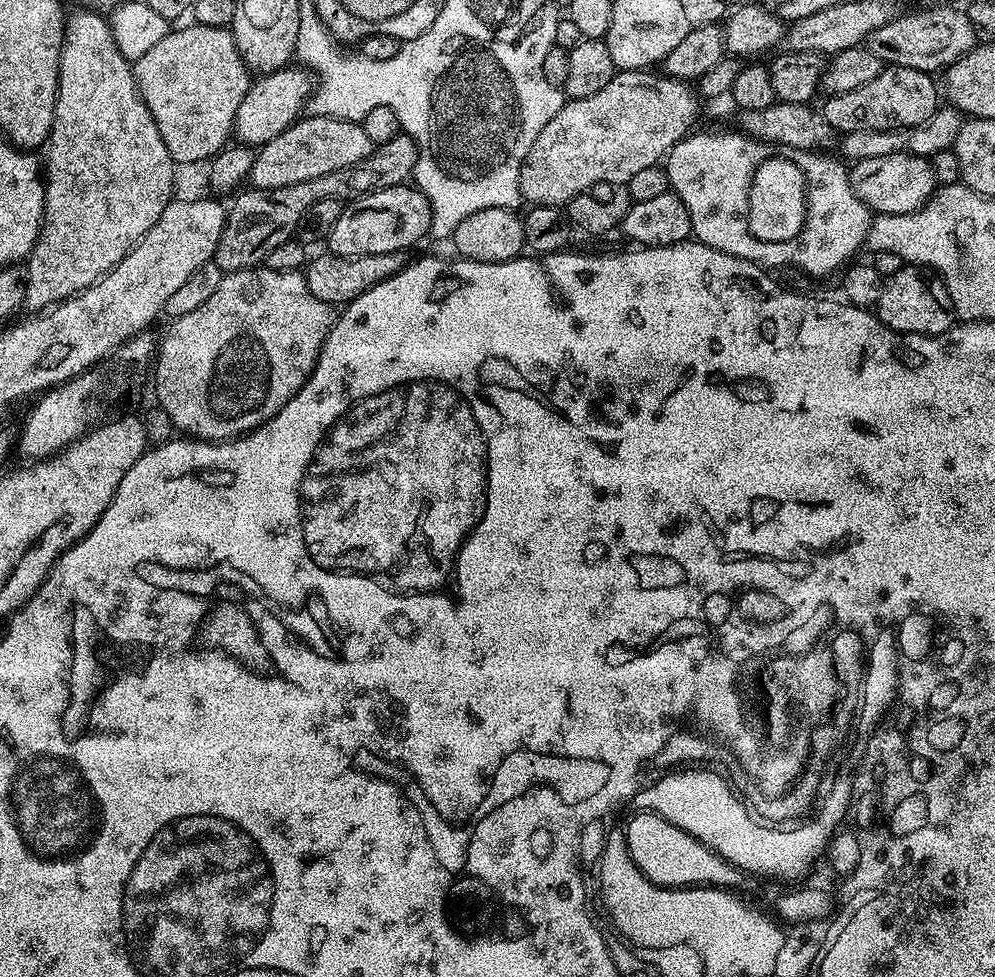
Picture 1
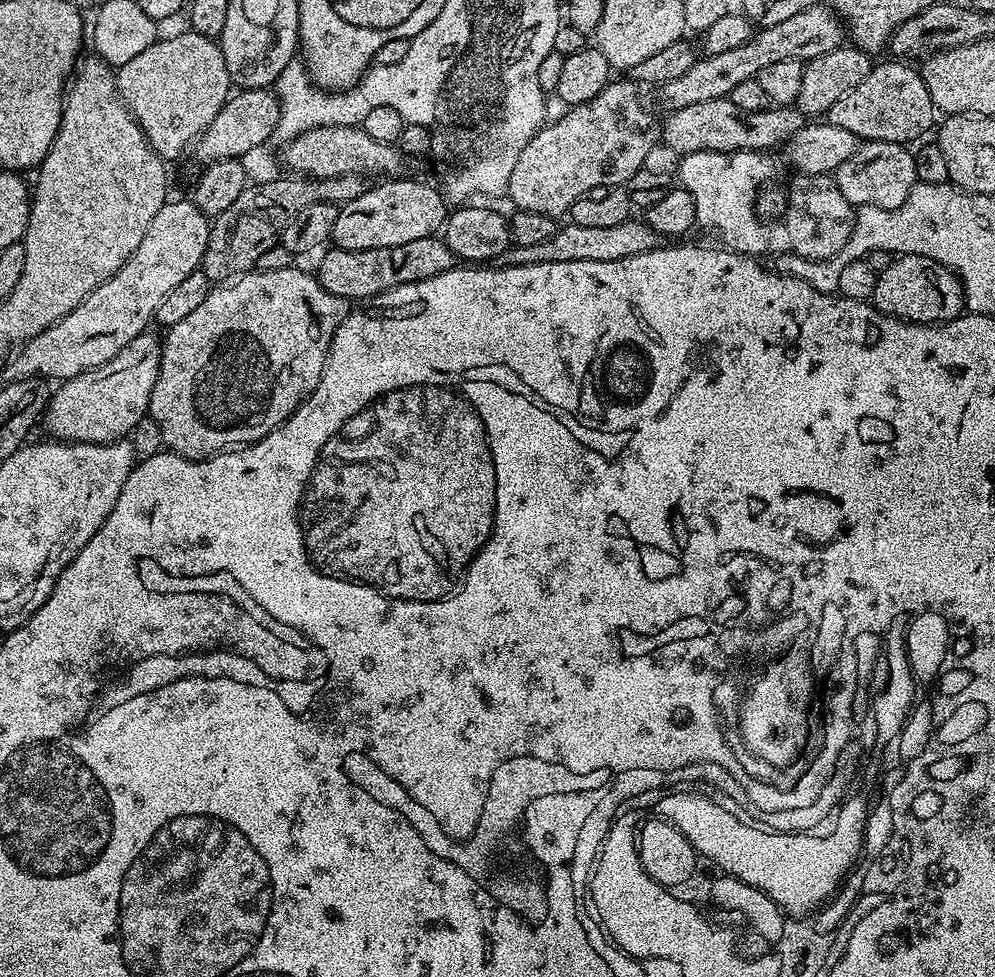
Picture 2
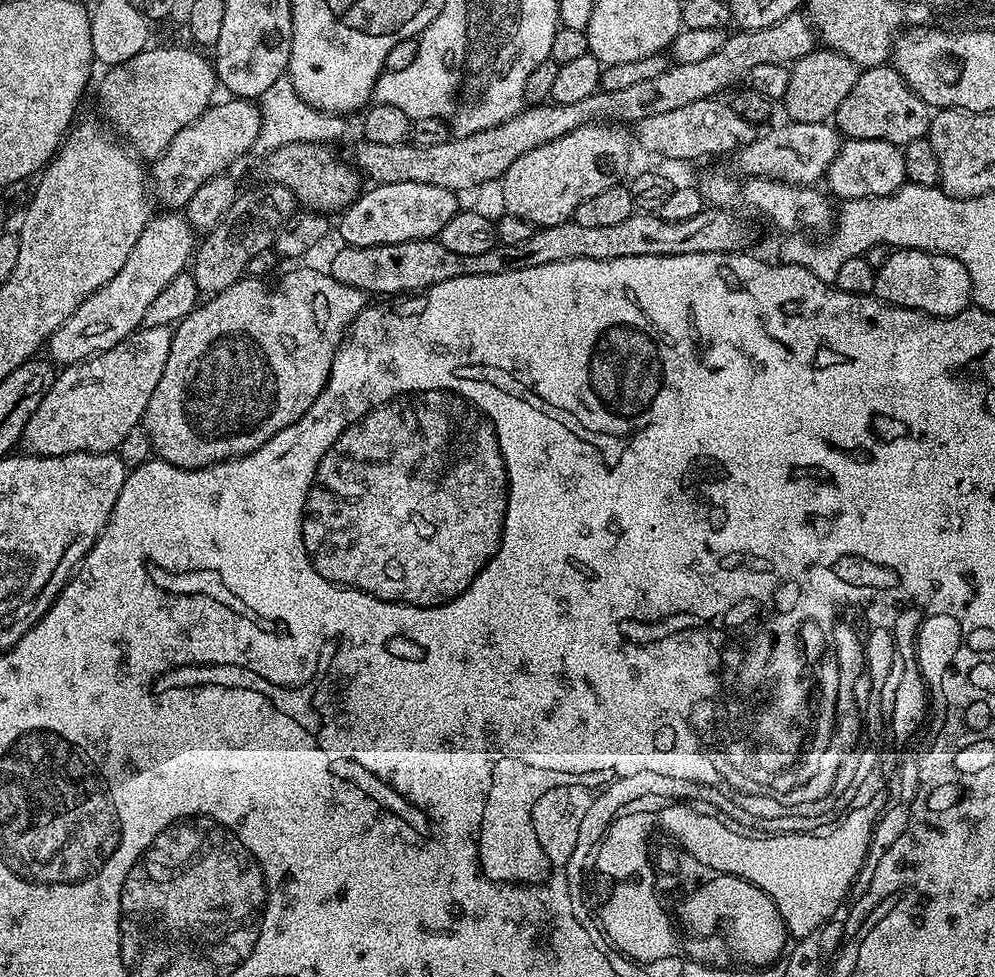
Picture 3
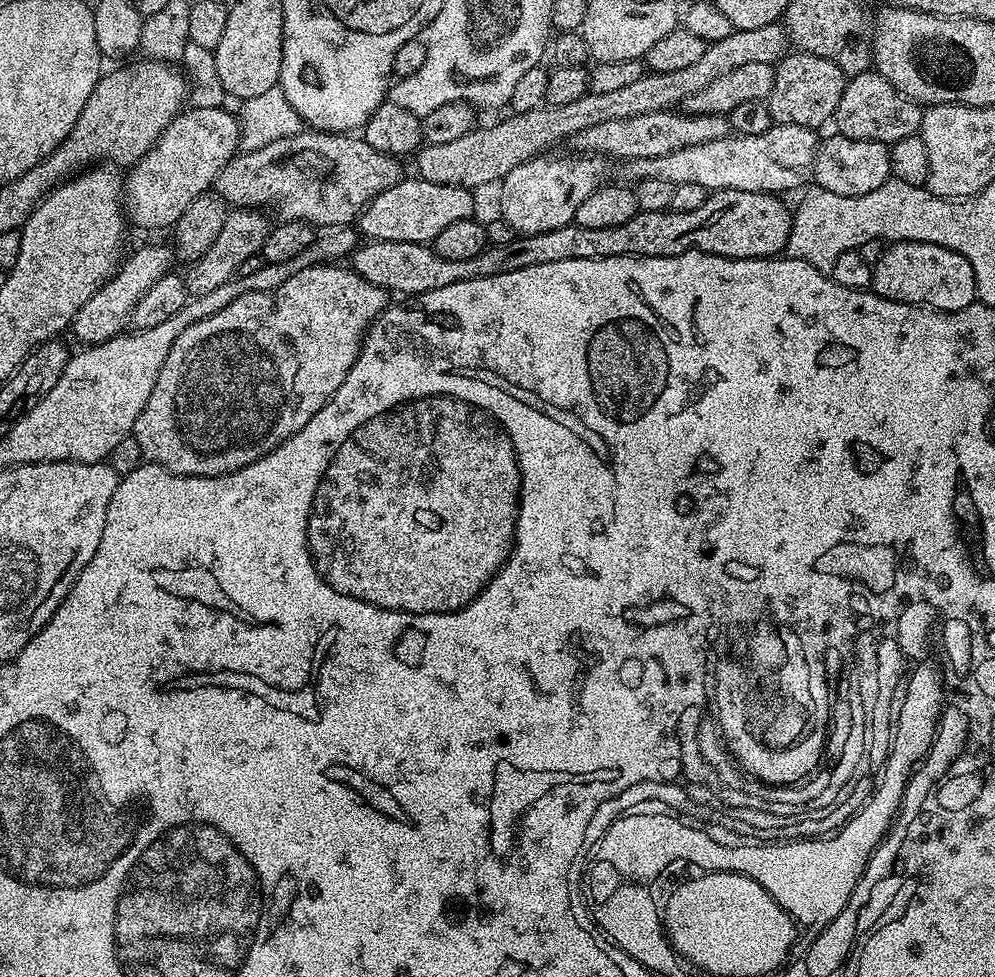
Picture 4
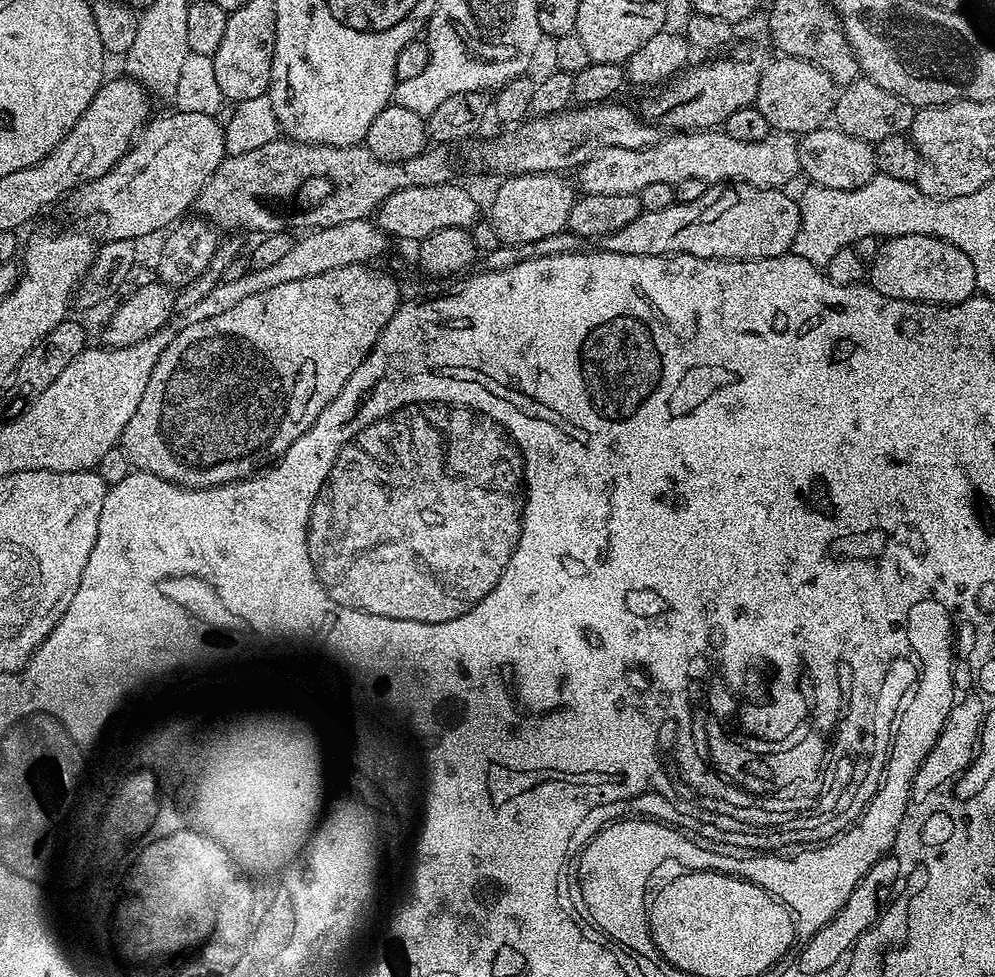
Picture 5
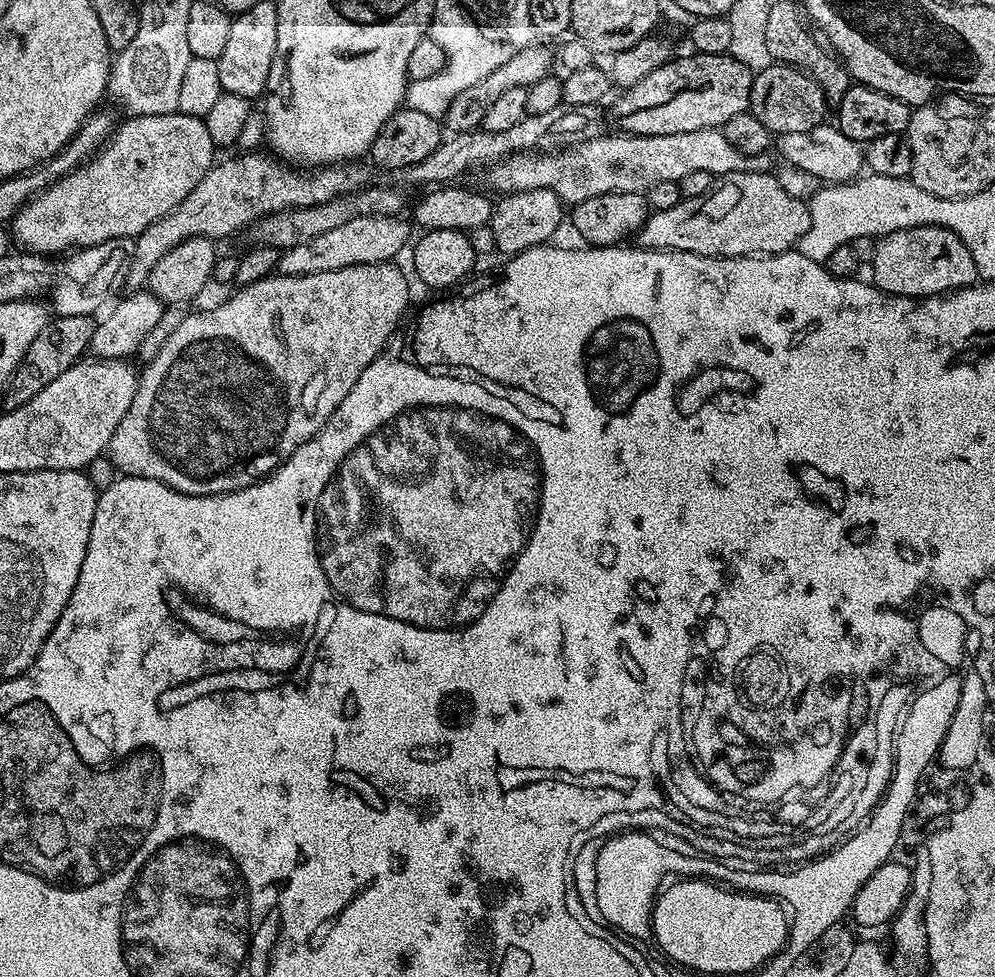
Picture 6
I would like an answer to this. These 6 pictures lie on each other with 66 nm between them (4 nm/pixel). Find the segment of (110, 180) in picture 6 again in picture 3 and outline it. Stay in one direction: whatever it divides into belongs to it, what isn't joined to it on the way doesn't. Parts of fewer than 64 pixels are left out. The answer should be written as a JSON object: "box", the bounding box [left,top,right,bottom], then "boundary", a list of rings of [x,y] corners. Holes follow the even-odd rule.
{"box":[150,98,260,209],"boundary":[[[248,98],[224,99],[228,100],[222,101],[221,104],[219,102],[213,103],[193,124],[178,130],[178,134],[174,134],[170,146],[166,146],[164,153],[151,165],[150,176],[154,181],[154,196],[159,203],[160,200],[164,203],[163,207],[165,209],[187,209],[190,198],[194,198],[194,193],[198,191],[198,186],[202,186],[202,182],[227,173],[229,171],[228,167],[235,160],[240,160],[244,155],[249,155],[252,152],[254,138],[258,136],[258,130],[260,129],[259,107]]]}

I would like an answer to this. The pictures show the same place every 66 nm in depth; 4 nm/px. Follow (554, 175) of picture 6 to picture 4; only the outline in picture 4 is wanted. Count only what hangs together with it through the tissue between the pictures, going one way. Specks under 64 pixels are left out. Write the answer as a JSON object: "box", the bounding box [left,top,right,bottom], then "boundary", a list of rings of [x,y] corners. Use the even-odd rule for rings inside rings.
{"box":[643,122,818,194],"boundary":[[[776,122],[770,130],[757,136],[729,134],[714,142],[702,142],[702,146],[674,150],[659,158],[660,169],[655,168],[655,163],[645,163],[643,175],[649,178],[658,172],[661,180],[671,184],[697,184],[706,190],[729,188],[785,194],[795,188],[803,189],[813,179],[818,147],[816,136],[811,128]]]}

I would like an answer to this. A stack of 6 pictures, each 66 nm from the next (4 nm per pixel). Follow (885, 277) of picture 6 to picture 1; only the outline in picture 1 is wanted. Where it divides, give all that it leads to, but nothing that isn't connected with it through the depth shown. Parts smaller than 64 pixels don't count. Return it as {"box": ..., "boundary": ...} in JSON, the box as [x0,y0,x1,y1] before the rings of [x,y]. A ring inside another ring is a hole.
{"box":[874,266,958,336],"boundary":[[[919,266],[902,267],[898,270],[898,274],[887,277],[874,311],[890,330],[913,332],[923,336],[937,336],[948,332],[958,320],[952,310],[952,299],[944,281],[937,273]]]}

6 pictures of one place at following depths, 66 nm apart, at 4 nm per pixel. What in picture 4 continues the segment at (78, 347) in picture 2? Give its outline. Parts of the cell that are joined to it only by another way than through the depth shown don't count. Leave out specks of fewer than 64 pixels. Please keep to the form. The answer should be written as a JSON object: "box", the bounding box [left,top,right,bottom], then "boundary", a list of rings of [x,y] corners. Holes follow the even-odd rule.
{"box":[71,244,174,345],"boundary":[[[144,244],[127,260],[128,257],[112,273],[110,279],[93,294],[90,302],[86,302],[86,306],[78,310],[76,319],[72,321],[71,335],[76,335],[81,340],[81,345],[101,344],[121,335],[129,327],[132,311],[148,293],[150,286],[154,286],[163,276],[169,275],[171,268],[168,267],[171,266],[172,260],[174,261],[174,252],[169,245],[167,248],[164,244]]]}

